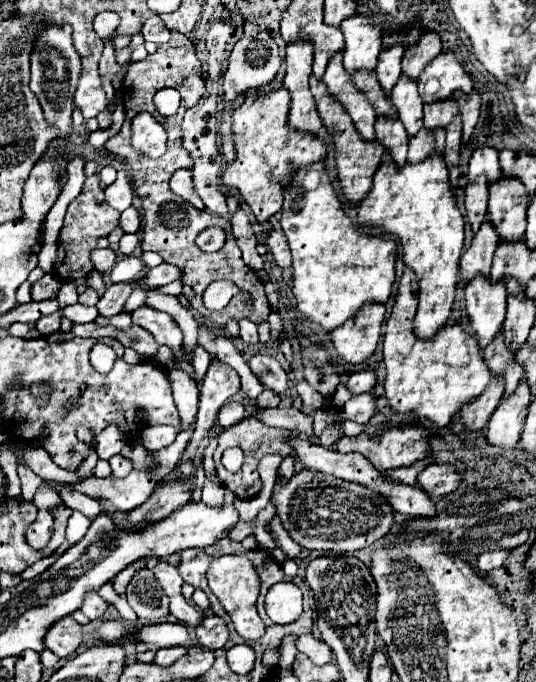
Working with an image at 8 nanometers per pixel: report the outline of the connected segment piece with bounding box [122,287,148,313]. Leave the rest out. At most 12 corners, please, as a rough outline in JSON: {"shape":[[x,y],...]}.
{"shape":[[136,287],[124,305],[124,313],[144,305],[148,287]]}

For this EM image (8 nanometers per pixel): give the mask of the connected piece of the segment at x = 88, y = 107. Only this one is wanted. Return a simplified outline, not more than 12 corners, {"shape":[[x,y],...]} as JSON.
{"shape":[[80,53],[82,73],[74,103],[84,119],[108,107],[96,53]]}

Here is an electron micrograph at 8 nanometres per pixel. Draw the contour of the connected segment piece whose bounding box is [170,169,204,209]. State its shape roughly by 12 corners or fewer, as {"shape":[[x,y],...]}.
{"shape":[[180,169],[172,175],[170,189],[204,209],[192,185],[192,171]]}

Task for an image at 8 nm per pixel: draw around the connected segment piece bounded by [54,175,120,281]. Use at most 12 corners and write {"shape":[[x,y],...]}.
{"shape":[[98,175],[68,205],[54,275],[86,277],[90,253],[118,225]]}

